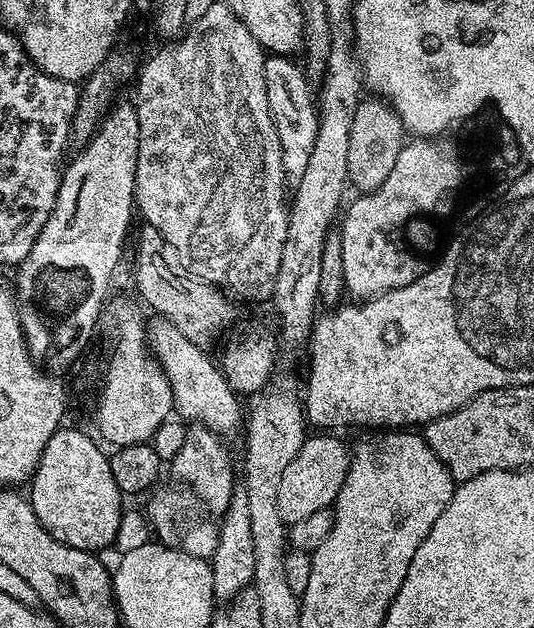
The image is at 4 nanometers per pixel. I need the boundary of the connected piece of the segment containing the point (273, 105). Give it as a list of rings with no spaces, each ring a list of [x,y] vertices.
[[[271,55],[265,60],[265,95],[269,95],[269,111],[281,139],[283,169],[288,182],[298,183],[305,175],[305,166],[309,164],[309,155],[313,155],[313,143],[317,139],[319,109],[316,94],[312,91],[304,66],[283,55]]]

